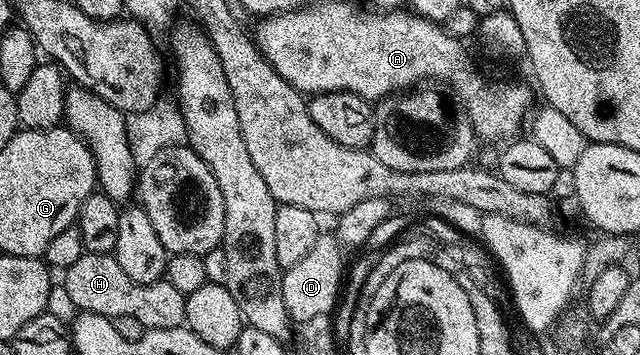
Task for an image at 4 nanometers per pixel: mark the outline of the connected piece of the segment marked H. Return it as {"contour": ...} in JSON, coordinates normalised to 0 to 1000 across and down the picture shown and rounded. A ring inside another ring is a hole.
{"contour":[[[133,715],[119,744],[109,746],[106,763],[98,766],[100,820],[109,851],[119,862],[120,879],[139,876],[153,882],[167,899],[186,890],[208,890],[217,901],[227,927],[245,921],[266,927],[288,910],[288,848],[291,834],[278,825],[272,803],[261,792],[222,803],[216,792],[203,792],[191,746],[184,746],[180,715],[139,718]]]}

